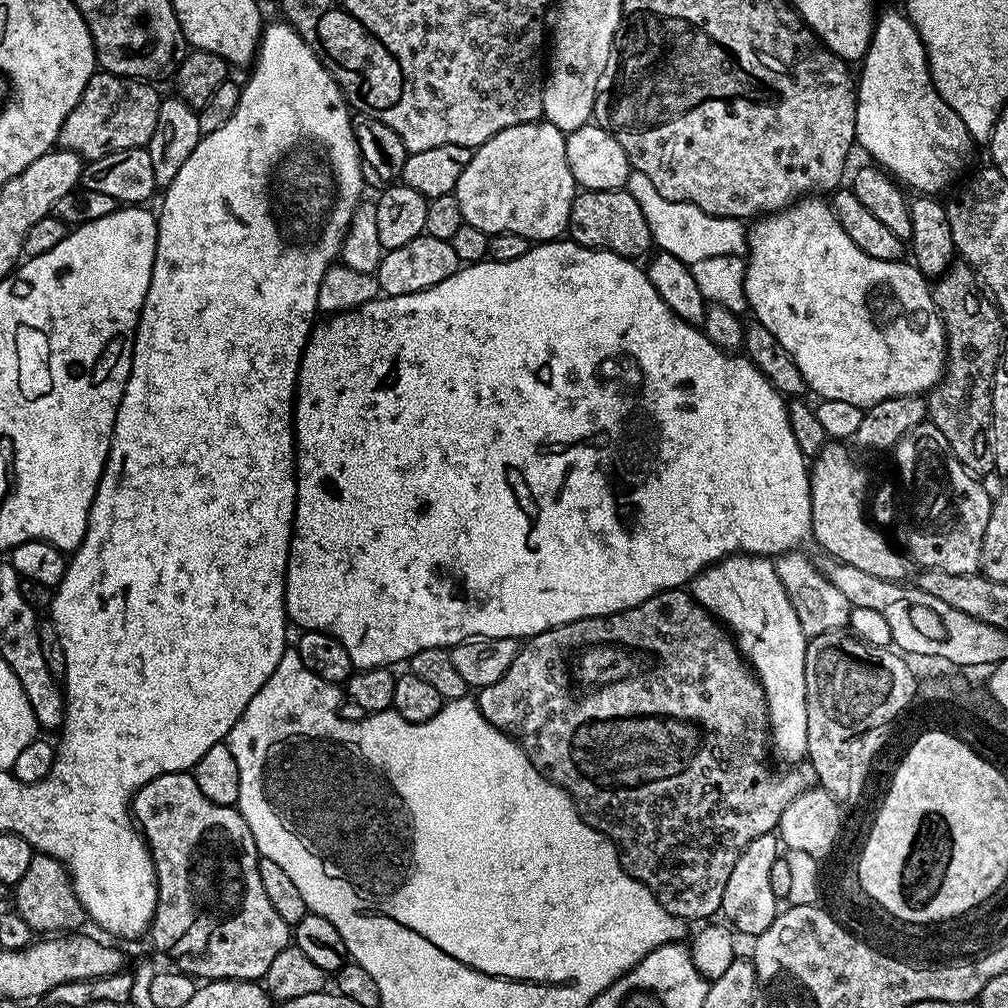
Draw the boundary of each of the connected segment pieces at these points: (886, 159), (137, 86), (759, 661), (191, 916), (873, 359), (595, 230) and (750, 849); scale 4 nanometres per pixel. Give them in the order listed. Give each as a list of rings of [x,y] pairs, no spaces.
[[[881,11],[875,17],[872,41],[859,67],[856,86],[859,151],[861,148],[866,155],[873,156],[879,167],[901,185],[912,187],[913,193],[940,194],[943,188],[951,189],[969,171],[974,141],[970,130],[966,130],[966,122],[958,118],[932,81],[928,52],[903,11]]]
[[[103,70],[93,72],[79,102],[66,114],[66,122],[62,122],[59,147],[77,152],[89,161],[118,150],[147,146],[158,123],[158,106],[162,99],[161,93],[156,93],[152,87],[149,81],[134,76],[116,76]]]
[[[737,554],[734,556],[725,556],[724,559],[719,560],[716,564],[712,564],[709,568],[696,575],[695,580],[691,581],[690,591],[694,599],[701,604],[705,610],[712,616],[715,616],[729,633],[734,637],[737,648],[740,649],[741,656],[748,661],[748,667],[755,672],[760,685],[764,691],[766,698],[766,706],[768,707],[768,727],[770,729],[770,748],[780,760],[788,760],[784,762],[800,762],[807,757],[808,743],[806,742],[806,650],[808,649],[809,637],[804,635],[802,626],[798,626],[798,614],[794,614],[794,606],[790,602],[790,598],[786,594],[786,590],[782,586],[782,582],[776,573],[776,565],[769,557],[766,556],[750,556],[747,554]]]
[[[187,771],[162,774],[158,778],[146,782],[146,786],[139,788],[136,795],[132,797],[131,809],[136,827],[140,829],[140,835],[144,837],[144,841],[152,851],[152,861],[156,871],[158,898],[156,899],[156,909],[150,929],[153,946],[158,951],[165,952],[176,963],[173,965],[179,971],[193,978],[205,976],[203,979],[208,982],[214,980],[259,981],[266,974],[266,970],[270,970],[270,962],[274,962],[274,958],[278,958],[278,954],[284,948],[289,947],[290,926],[286,922],[282,922],[282,918],[275,912],[274,906],[270,906],[270,898],[266,898],[266,890],[262,890],[262,880],[258,874],[261,857],[257,853],[256,843],[242,818],[239,807],[210,802],[210,798],[206,798],[206,794],[202,794],[202,790],[198,790],[198,782],[194,782],[191,771]]]
[[[801,198],[801,199],[799,199],[799,200],[797,200],[797,201],[796,201],[796,203],[795,203],[795,204],[789,204],[789,205],[788,205],[788,207],[787,207],[787,208],[783,208],[783,210],[781,210],[781,212],[773,212],[773,213],[771,213],[771,214],[768,214],[768,215],[765,215],[765,216],[764,216],[764,217],[763,217],[763,218],[760,218],[760,219],[757,219],[757,220],[756,220],[756,221],[755,221],[755,223],[753,223],[753,224],[752,224],[752,225],[751,225],[751,227],[749,227],[749,228],[748,228],[748,251],[747,251],[747,256],[746,256],[746,261],[747,261],[747,268],[746,268],[746,270],[745,270],[745,294],[746,294],[746,298],[747,298],[747,299],[748,299],[748,307],[749,307],[749,309],[750,309],[750,312],[751,312],[751,314],[752,314],[752,313],[753,313],[753,314],[754,314],[754,315],[756,315],[756,316],[753,316],[753,317],[754,317],[754,320],[755,320],[755,323],[757,323],[757,324],[761,324],[761,325],[762,325],[762,326],[766,326],[766,330],[770,330],[770,334],[774,334],[774,338],[778,338],[778,342],[782,342],[782,346],[786,346],[786,350],[790,350],[790,358],[794,358],[794,362],[798,362],[798,370],[802,370],[802,378],[806,378],[806,382],[807,382],[807,383],[808,383],[808,386],[809,386],[809,389],[811,389],[811,391],[812,391],[812,392],[813,392],[813,393],[814,393],[814,392],[815,392],[815,391],[816,391],[816,392],[817,392],[817,394],[818,394],[818,395],[817,395],[817,397],[820,397],[820,398],[823,398],[823,399],[825,399],[825,400],[828,400],[828,399],[838,399],[838,400],[839,400],[839,401],[843,401],[843,402],[850,402],[850,403],[853,403],[853,404],[854,404],[854,406],[858,406],[858,407],[860,407],[860,408],[862,408],[862,409],[863,409],[863,410],[865,410],[865,409],[867,409],[867,408],[869,408],[869,407],[871,407],[871,405],[872,405],[872,404],[876,404],[876,403],[878,403],[878,402],[882,402],[882,401],[883,401],[883,400],[884,400],[884,399],[892,399],[892,398],[898,398],[898,397],[899,397],[899,396],[904,396],[904,395],[912,395],[912,396],[918,396],[918,395],[921,395],[921,394],[927,394],[927,393],[929,393],[929,392],[931,392],[931,391],[932,391],[932,389],[933,389],[933,388],[935,388],[935,386],[936,386],[936,384],[937,384],[937,382],[938,382],[938,381],[939,381],[939,380],[940,380],[940,377],[941,377],[941,376],[943,376],[943,374],[944,374],[944,362],[945,362],[945,359],[946,359],[946,345],[945,345],[945,342],[944,342],[944,323],[943,323],[943,322],[942,322],[942,318],[941,318],[941,317],[940,317],[940,314],[939,314],[939,312],[937,312],[937,310],[936,310],[936,305],[935,305],[935,304],[933,304],[933,303],[932,303],[932,290],[931,290],[931,287],[930,287],[930,284],[929,284],[929,281],[928,281],[928,280],[927,280],[927,279],[926,279],[926,277],[925,277],[925,276],[923,276],[923,275],[922,275],[922,273],[920,273],[920,272],[919,272],[919,270],[918,270],[918,269],[916,269],[916,265],[915,265],[915,263],[912,263],[912,262],[905,262],[905,261],[904,261],[904,260],[891,260],[891,261],[890,261],[890,262],[882,262],[882,258],[870,258],[870,254],[862,254],[862,250],[858,250],[858,246],[854,246],[854,242],[850,242],[850,234],[846,234],[846,230],[842,230],[842,222],[838,222],[838,218],[837,218],[837,217],[836,217],[836,216],[835,216],[835,214],[834,214],[834,213],[832,213],[832,209],[831,209],[831,207],[830,207],[830,204],[829,204],[829,201],[828,201],[828,200],[827,200],[827,199],[824,199],[824,198],[816,198],[816,199],[820,199],[820,200],[812,200],[812,199],[813,199],[813,198]]]
[[[626,190],[581,191],[572,203],[567,235],[576,244],[587,248],[603,248],[629,258],[640,258],[636,256],[653,247],[646,214],[642,214],[642,206],[638,206],[638,202],[634,202]]]
[[[775,835],[754,838],[750,846],[746,846],[738,854],[738,862],[734,862],[734,870],[730,870],[730,878],[726,881],[726,891],[722,893],[720,912],[723,919],[739,935],[755,938],[764,933],[766,926],[774,922],[778,911],[778,901],[774,898],[774,889],[770,887],[770,870],[781,855],[782,848]]]

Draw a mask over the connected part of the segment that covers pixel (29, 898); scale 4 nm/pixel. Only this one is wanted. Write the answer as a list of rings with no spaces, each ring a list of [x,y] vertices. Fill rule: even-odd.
[[[33,855],[26,874],[14,885],[16,905],[14,911],[26,920],[36,934],[68,934],[86,924],[84,907],[72,885],[70,874],[62,862],[49,856]]]

